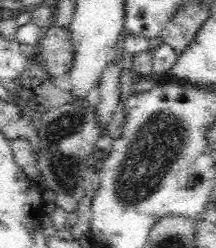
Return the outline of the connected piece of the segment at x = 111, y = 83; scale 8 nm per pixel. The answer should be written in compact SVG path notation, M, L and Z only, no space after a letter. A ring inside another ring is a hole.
M113 61L107 64L107 67L101 74L98 86L100 100L95 105L99 124L107 126L113 116L113 111L120 104L119 102L119 75L121 75L122 66L113 64Z

